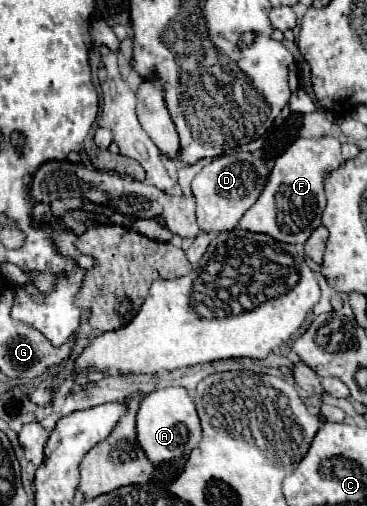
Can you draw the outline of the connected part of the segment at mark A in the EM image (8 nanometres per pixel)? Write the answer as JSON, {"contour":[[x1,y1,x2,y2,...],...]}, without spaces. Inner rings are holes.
{"contour":[[163,388,147,394,141,400,137,412,137,442,149,462,161,464,185,454,185,446,191,442,191,450,201,442,199,416,193,404,193,396,185,388]]}

